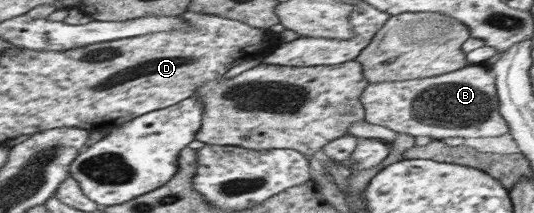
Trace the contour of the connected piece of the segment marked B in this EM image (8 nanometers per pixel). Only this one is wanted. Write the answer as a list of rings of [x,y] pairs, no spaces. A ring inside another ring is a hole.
[[[468,65],[446,74],[414,78],[400,82],[368,82],[360,102],[366,110],[366,122],[380,125],[395,133],[429,136],[434,140],[460,137],[500,136],[509,132],[499,113],[495,75],[484,65]]]

